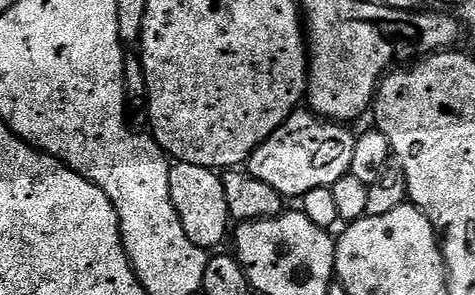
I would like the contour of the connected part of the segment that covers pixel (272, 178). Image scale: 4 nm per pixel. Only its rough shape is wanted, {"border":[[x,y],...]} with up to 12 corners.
{"border":[[297,110],[252,152],[285,198],[349,175],[357,133]]}

